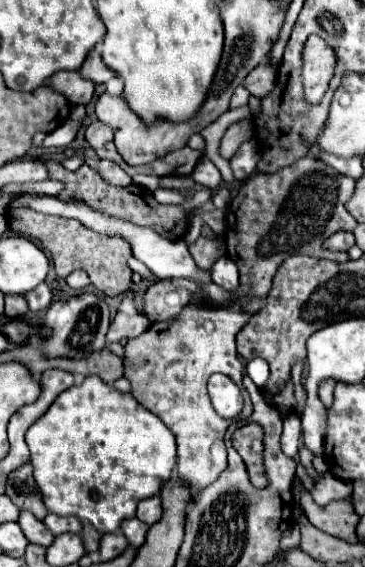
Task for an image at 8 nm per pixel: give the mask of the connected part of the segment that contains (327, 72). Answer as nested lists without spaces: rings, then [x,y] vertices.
[[[311,35],[303,49],[303,87],[309,103],[319,103],[325,95],[337,65],[337,55],[325,39]]]

